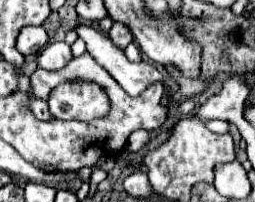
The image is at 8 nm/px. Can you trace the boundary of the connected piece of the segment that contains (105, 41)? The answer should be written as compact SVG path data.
M79 25L77 35L85 41L87 51L93 55L97 63L101 63L113 79L129 93L131 97L139 97L149 85L153 85L157 79L163 79L159 69L147 61L131 63L121 49L117 49L107 35L103 35L99 29Z

